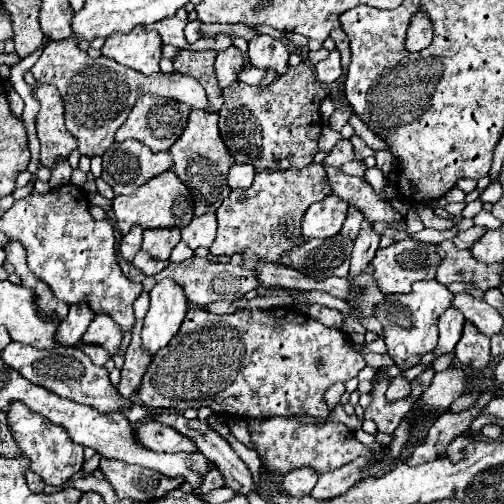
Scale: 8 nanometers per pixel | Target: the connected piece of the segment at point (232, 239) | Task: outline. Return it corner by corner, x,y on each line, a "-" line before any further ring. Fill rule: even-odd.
314,163
304,169
288,171
258,171
252,187
234,189
228,199
218,207
218,235
210,247
212,255
234,255
236,251
246,253
244,267
254,269
256,259
266,259
280,263
280,255
290,251
294,245
304,243
300,235
300,221
304,211
328,197
330,185
326,183
326,171
322,165

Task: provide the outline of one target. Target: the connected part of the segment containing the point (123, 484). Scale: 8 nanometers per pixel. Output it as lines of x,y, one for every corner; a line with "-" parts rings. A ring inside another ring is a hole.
118,459
100,461
100,469
106,475
106,481
112,483
120,499
130,497
132,501
152,501
164,497
168,491
176,489
184,479
172,479
160,475
158,471
136,467

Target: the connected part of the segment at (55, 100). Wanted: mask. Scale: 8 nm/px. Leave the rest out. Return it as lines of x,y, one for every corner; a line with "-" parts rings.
36,83
30,89
32,95
40,101
40,113
36,117
40,161
46,167
52,167
58,157
68,157
78,143
64,125
64,105
56,87
48,83

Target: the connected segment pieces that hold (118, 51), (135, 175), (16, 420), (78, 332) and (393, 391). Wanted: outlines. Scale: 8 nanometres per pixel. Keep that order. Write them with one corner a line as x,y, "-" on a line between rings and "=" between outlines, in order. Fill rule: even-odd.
134,27
126,35
112,35
102,45
102,55
116,59
120,65
132,67
144,75
158,73
158,61
162,57
162,41
156,31
144,31
=
132,139
124,143
112,143
102,159
102,179
112,187
114,195
130,195
148,179
172,167
172,157
168,151
152,153
148,147
=
10,403
6,411
6,419
20,451
30,459
30,469
38,473
46,485
62,485
64,481
70,479
70,475
80,471
84,461
84,447
72,443
64,427
56,427
56,423
48,423
48,419
36,415
36,411
28,411
24,403
=
76,303
70,305
70,313
68,317
60,323
56,339
66,345
66,347
74,347
78,345
78,341
82,339
84,331
88,329
88,323
94,319
94,311
88,307
88,303
=
394,377
392,383
390,383
390,387
388,387
388,391
386,391
386,397
388,397
388,401
394,401
394,399
406,397
408,393
410,393
410,383
408,383
408,379
404,379
404,377

